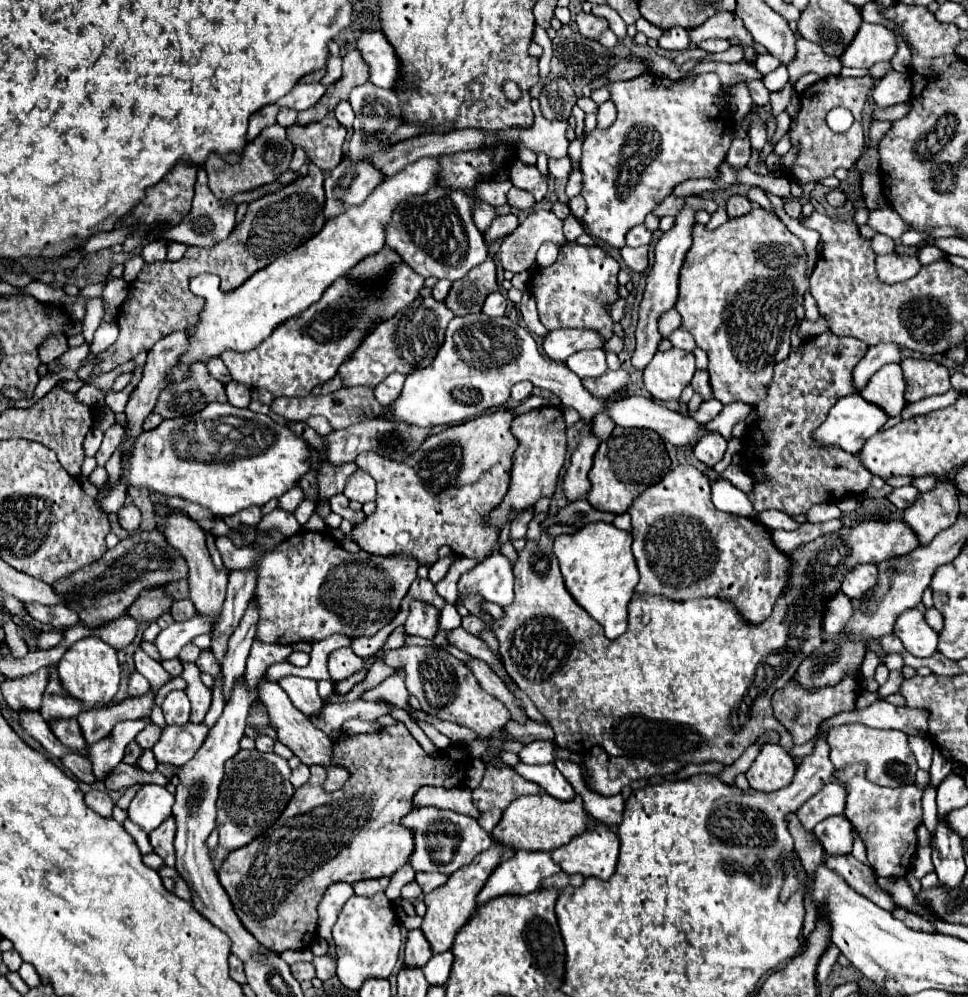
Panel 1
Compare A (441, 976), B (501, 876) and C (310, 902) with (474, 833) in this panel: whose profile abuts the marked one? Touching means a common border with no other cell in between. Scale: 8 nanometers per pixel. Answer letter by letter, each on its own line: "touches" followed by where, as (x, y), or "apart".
A: apart
B: apart
C: touches (413, 835)

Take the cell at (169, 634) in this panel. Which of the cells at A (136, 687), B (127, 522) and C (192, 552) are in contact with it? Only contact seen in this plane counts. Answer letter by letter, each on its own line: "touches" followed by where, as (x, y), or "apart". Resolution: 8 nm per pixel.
A: apart
B: apart
C: touches (206, 617)

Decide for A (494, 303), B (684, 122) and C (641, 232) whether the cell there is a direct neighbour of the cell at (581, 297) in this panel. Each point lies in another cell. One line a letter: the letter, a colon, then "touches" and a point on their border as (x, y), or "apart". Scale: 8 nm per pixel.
A: apart
B: touches (602, 245)
C: apart

